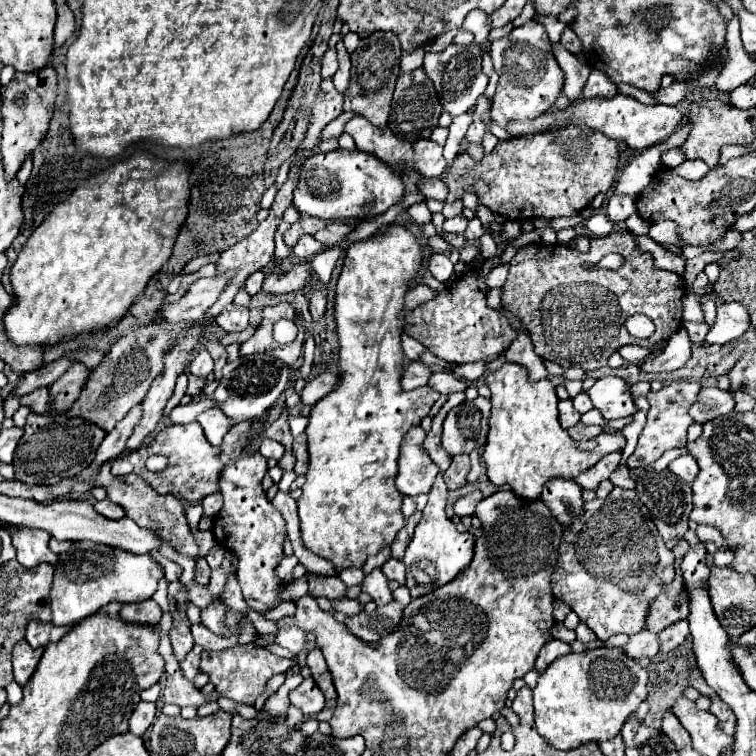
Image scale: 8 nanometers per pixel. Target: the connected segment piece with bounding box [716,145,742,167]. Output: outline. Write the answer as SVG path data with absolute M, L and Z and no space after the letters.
M726 145L726 147L722 147L722 149L720 149L720 161L718 161L718 165L716 165L716 167L722 167L728 159L738 157L738 155L742 153L740 149L742 149L740 145Z

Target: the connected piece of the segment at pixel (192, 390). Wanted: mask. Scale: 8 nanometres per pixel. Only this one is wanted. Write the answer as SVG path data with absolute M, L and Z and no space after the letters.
M188 373L188 387L186 387L186 395L190 395L190 397L198 397L198 395L202 393L204 383L206 383L206 377L198 379L196 375L190 375L190 373Z

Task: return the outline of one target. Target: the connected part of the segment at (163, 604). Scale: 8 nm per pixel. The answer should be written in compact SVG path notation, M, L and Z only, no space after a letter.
M165 576L158 581L158 589L154 593L154 601L160 605L162 613L166 613L169 610L169 601L167 596L168 581Z

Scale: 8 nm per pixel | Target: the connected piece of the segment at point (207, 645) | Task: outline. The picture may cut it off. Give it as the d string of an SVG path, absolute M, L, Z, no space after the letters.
M235 615L235 628L233 628L232 635L230 637L220 637L216 633L212 633L208 627L204 627L202 623L198 625L192 625L192 637L194 637L194 643L200 645L202 649L226 649L226 647L234 647L238 645L239 633L236 634L236 622L238 621Z

